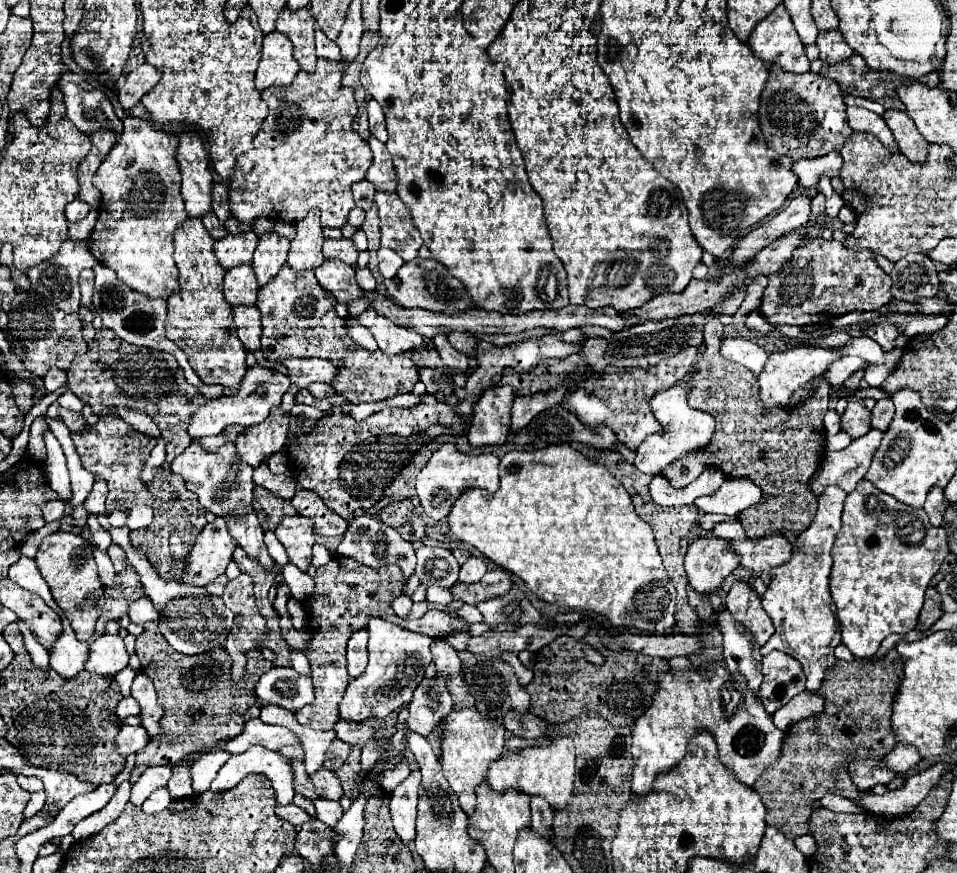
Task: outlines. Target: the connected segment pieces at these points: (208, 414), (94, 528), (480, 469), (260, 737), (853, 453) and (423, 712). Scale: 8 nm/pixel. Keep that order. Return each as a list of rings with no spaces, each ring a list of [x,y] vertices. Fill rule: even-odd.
[[[261,365],[249,367],[247,377],[243,379],[243,383],[235,395],[229,395],[229,397],[223,395],[219,399],[209,399],[199,411],[195,411],[195,415],[189,423],[189,435],[193,439],[201,439],[207,435],[219,435],[219,431],[223,431],[227,425],[233,425],[233,423],[243,425],[243,427],[263,423],[267,419],[269,411],[273,407],[281,405],[281,397],[289,389],[289,385],[291,385],[291,381],[287,375],[281,375],[281,373],[261,367]]]
[[[89,515],[87,523],[89,523],[91,535],[93,535],[93,545],[99,547],[99,551],[107,551],[107,547],[111,545],[111,537],[107,535],[107,531],[99,527],[99,523],[95,521],[95,515]]]
[[[445,443],[439,447],[429,463],[421,469],[417,477],[417,495],[421,501],[421,507],[427,507],[431,515],[449,515],[447,507],[453,507],[455,499],[461,495],[461,491],[471,487],[481,487],[487,491],[499,489],[499,457],[493,454],[481,453],[481,455],[467,455],[453,447],[453,443]]]
[[[251,719],[245,723],[245,729],[241,735],[237,735],[235,739],[229,739],[229,741],[221,741],[217,747],[229,751],[231,755],[237,755],[255,743],[259,743],[267,749],[273,749],[273,751],[279,751],[281,747],[287,747],[287,745],[301,745],[297,735],[293,731],[289,731],[287,727],[267,725],[261,719]]]
[[[871,429],[867,435],[853,439],[849,447],[827,453],[819,463],[815,475],[809,479],[809,489],[813,491],[813,495],[823,495],[825,487],[829,485],[837,485],[845,493],[855,491],[857,483],[865,477],[871,465],[873,453],[877,451],[881,437],[881,431]]]
[[[435,675],[435,677],[425,677],[423,683],[415,689],[413,693],[413,701],[409,703],[409,719],[407,719],[407,725],[411,731],[415,733],[421,733],[421,735],[429,735],[433,729],[437,729],[437,725],[449,715],[449,711],[453,709],[453,699],[451,699],[451,693],[449,693],[449,687],[447,687],[447,679],[441,677],[441,675]]]

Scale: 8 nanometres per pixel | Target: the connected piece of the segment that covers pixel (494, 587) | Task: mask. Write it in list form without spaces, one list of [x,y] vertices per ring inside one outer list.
[[[493,569],[493,571],[487,571],[479,583],[473,583],[473,585],[455,583],[451,591],[453,591],[453,599],[459,599],[467,605],[477,605],[487,599],[503,597],[507,589],[511,589],[509,575],[503,569]]]

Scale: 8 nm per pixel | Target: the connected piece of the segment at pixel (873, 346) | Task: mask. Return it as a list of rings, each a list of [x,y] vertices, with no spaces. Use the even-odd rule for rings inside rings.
[[[855,337],[851,343],[843,345],[841,351],[847,355],[863,357],[867,363],[883,363],[889,355],[889,351],[883,351],[883,347],[879,347],[879,343],[869,337]]]

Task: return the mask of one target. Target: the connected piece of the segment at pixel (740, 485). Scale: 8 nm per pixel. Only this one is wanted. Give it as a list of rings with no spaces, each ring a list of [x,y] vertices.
[[[727,477],[723,487],[711,497],[699,497],[695,505],[703,513],[721,513],[729,517],[737,517],[741,511],[753,507],[761,499],[763,491],[749,479]]]

